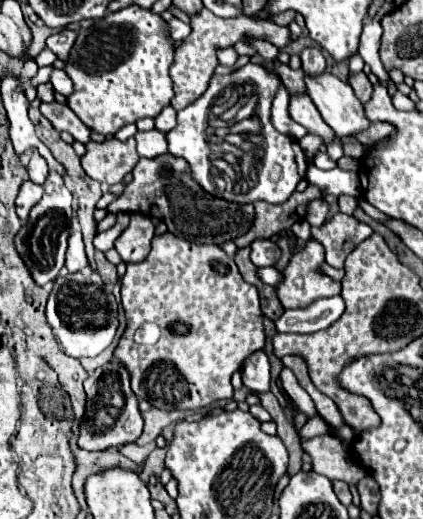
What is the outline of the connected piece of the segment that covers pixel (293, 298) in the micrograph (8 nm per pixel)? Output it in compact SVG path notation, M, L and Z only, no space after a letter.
M298 252L284 268L282 282L276 286L276 294L284 308L304 308L316 298L340 294L340 284L324 274L318 274L314 270L314 258Z

